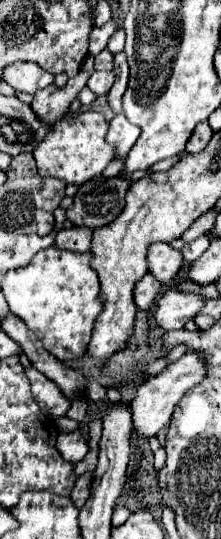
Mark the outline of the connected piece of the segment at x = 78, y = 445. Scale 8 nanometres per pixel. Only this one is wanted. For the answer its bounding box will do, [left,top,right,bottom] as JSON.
[57,430,89,464]

